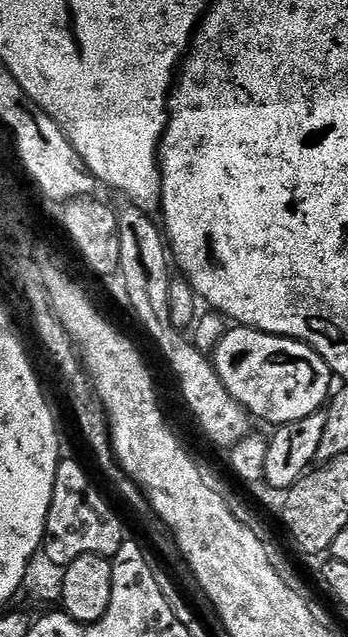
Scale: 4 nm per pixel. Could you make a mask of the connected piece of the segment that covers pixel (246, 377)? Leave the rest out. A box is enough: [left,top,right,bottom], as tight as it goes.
[212,325,332,425]

